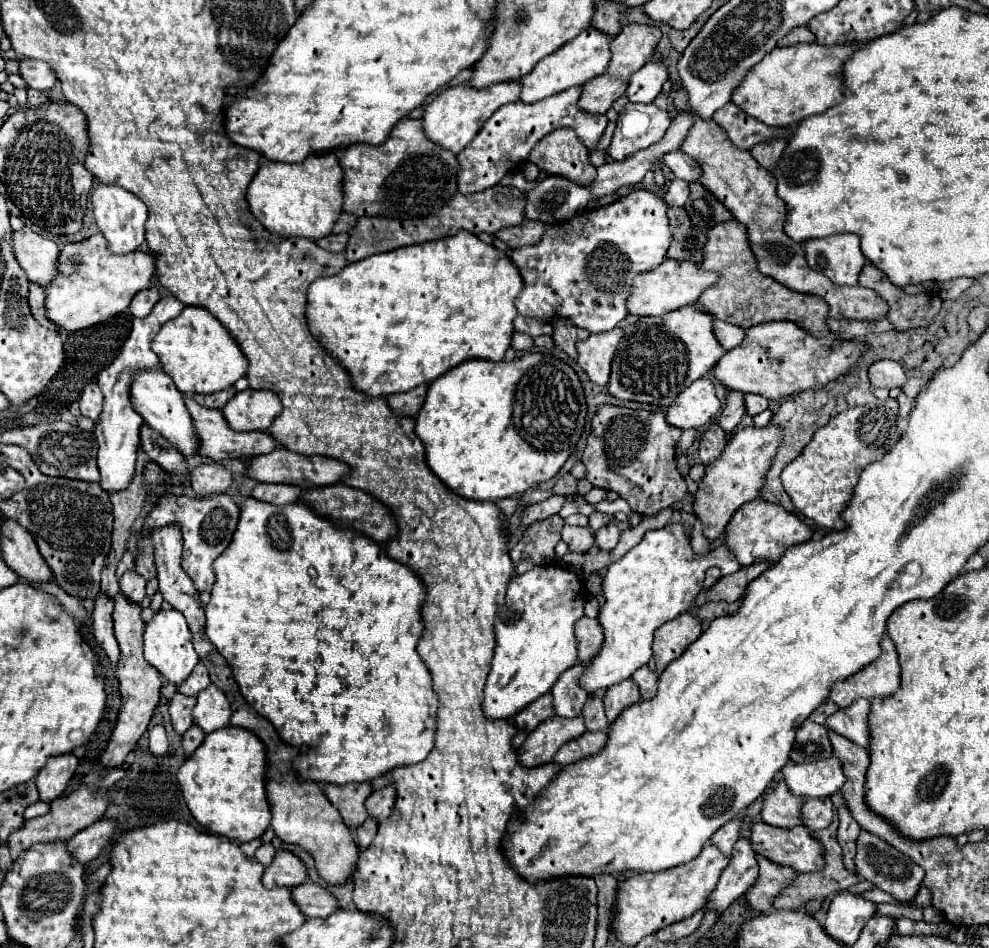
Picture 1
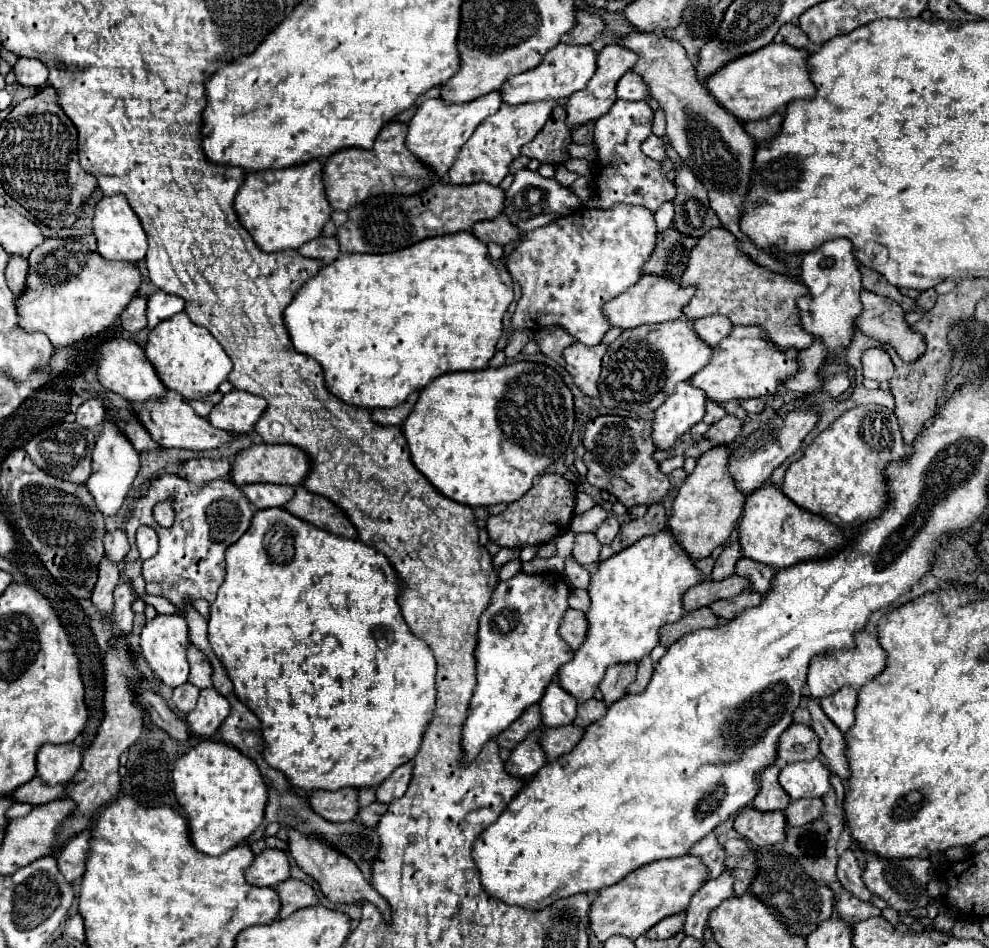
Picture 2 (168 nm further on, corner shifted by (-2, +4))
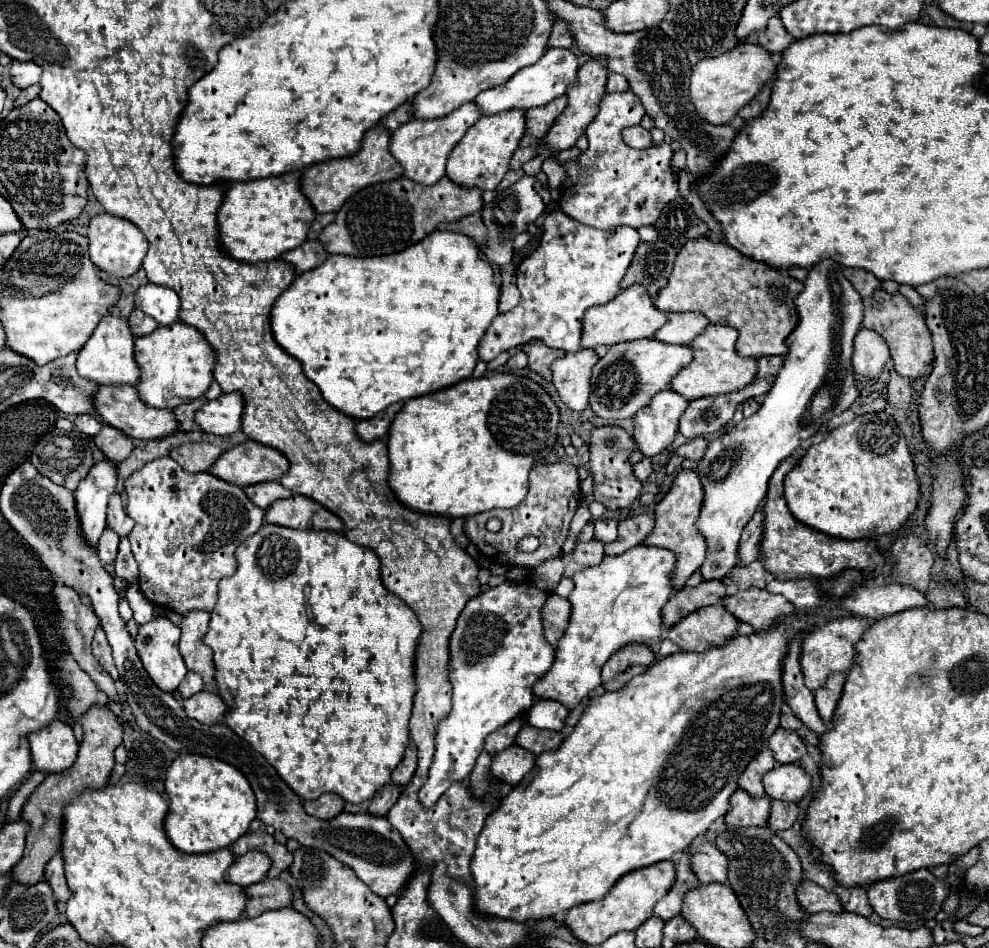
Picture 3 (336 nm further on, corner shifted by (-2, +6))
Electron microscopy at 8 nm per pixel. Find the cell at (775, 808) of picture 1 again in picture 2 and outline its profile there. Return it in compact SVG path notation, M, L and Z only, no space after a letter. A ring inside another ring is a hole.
M771 764L771 766L761 770L761 774L759 774L759 792L753 798L755 808L759 808L763 812L787 808L791 798L779 786L777 776L779 776L779 766L777 764Z

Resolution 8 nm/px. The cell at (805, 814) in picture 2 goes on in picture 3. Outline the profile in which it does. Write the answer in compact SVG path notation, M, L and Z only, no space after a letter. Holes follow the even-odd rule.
M773 802L771 816L769 816L769 830L773 830L773 832L787 830L795 824L797 816L799 816L797 802Z

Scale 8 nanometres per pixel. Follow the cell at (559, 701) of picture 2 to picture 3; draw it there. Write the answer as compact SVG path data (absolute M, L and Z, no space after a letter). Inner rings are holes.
M539 702L529 710L529 724L535 728L547 728L547 730L561 730L565 726L569 710L561 702Z

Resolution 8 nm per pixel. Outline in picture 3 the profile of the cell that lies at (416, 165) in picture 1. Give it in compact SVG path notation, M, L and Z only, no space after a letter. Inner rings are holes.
M379 124L371 130L367 130L367 134L363 136L363 146L361 146L359 154L355 154L351 158L331 158L331 160L319 162L303 172L303 192L311 200L317 214L337 212L339 206L343 206L343 202L347 198L351 198L351 194L357 194L359 190L363 190L371 184L389 182L389 180L403 176L403 168L399 166L399 162L395 162L393 154L389 152L389 142L391 142L389 136L391 136L391 132L383 124Z

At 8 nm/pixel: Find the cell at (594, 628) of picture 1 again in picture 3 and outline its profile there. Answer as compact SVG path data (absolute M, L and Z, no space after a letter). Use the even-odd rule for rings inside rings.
M555 592L549 594L547 604L543 606L543 626L545 626L545 638L551 642L551 646L557 646L559 638L563 636L563 630L567 628L567 618L571 618L571 604L567 598L557 596Z

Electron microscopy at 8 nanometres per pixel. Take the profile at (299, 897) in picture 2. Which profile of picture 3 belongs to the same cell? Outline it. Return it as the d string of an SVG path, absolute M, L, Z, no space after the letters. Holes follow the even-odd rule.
M265 878L247 888L249 904L245 916L255 918L267 910L279 910L293 904L293 890L281 878Z

